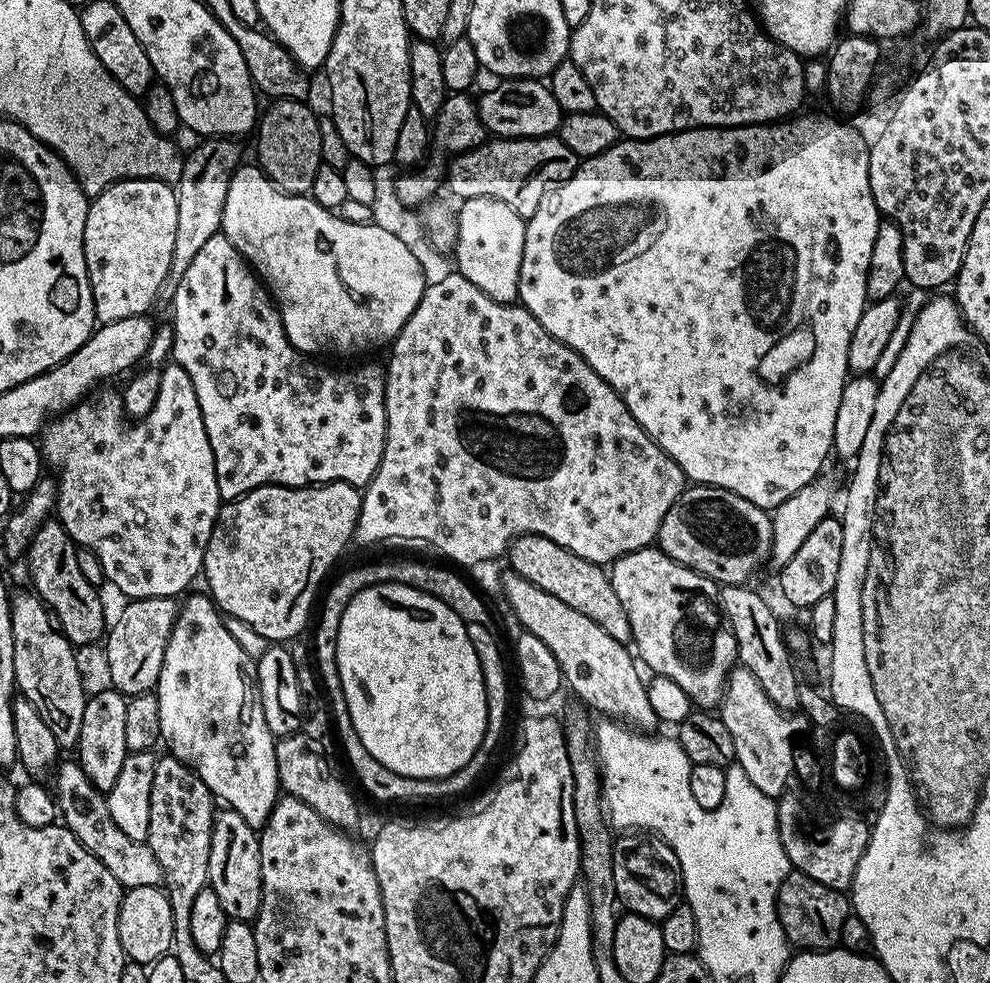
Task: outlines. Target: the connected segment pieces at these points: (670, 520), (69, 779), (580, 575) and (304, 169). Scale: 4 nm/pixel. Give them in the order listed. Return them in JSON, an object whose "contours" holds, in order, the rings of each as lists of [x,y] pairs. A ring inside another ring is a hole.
{"contours":[[[[697,484],[685,487],[674,506],[666,510],[656,540],[659,549],[674,562],[715,580],[717,585],[744,586],[769,555],[772,518],[765,509],[730,490]]],[[[75,759],[62,764],[55,769],[54,799],[63,827],[70,829],[74,838],[78,838],[78,842],[82,842],[82,846],[86,846],[86,850],[90,850],[90,854],[94,854],[94,858],[98,858],[98,862],[102,862],[102,866],[118,878],[121,889],[159,885],[164,879],[164,872],[158,866],[158,858],[154,858],[150,846],[145,841],[126,838],[122,830],[114,826],[108,814],[105,793],[93,787]]],[[[534,534],[519,536],[508,546],[506,553],[507,567],[517,572],[526,582],[534,582],[538,590],[546,590],[546,594],[554,594],[566,606],[578,610],[578,614],[586,614],[590,622],[598,622],[610,638],[627,645],[632,639],[630,618],[626,618],[624,603],[614,594],[612,577],[601,565],[590,562],[586,558],[578,558],[578,554],[567,552],[558,542],[550,542],[550,538],[542,538]]],[[[278,100],[269,103],[269,108],[263,109],[258,120],[258,133],[260,137],[256,140],[256,156],[258,167],[263,170],[264,175],[281,188],[283,192],[288,192],[291,196],[303,196],[311,193],[314,186],[314,174],[318,174],[321,166],[320,159],[320,120],[310,109],[304,100]]]]}

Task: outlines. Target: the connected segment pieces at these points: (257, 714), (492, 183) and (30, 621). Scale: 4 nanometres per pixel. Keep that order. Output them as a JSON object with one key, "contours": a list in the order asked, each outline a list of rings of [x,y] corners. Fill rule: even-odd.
{"contours":[[[[189,595],[185,604],[179,605],[176,621],[172,626],[172,633],[168,638],[166,646],[166,654],[162,658],[162,670],[160,677],[155,686],[155,694],[158,698],[158,718],[160,719],[160,738],[166,745],[167,751],[176,759],[188,765],[192,771],[198,774],[198,778],[202,778],[202,782],[206,782],[206,786],[213,794],[217,801],[223,802],[227,807],[234,809],[238,814],[242,814],[242,818],[249,826],[257,830],[264,827],[264,823],[270,818],[272,808],[281,795],[282,789],[280,779],[278,778],[278,766],[276,765],[276,740],[272,735],[270,726],[266,726],[266,718],[262,714],[262,702],[260,694],[256,686],[256,673],[254,671],[254,662],[246,654],[246,650],[242,650],[242,646],[238,646],[238,642],[234,642],[232,632],[226,630],[224,625],[224,616],[219,608],[216,607],[211,595],[204,596]]],[[[542,136],[539,138],[492,138],[480,145],[479,148],[472,148],[469,152],[461,152],[455,157],[452,169],[446,176],[446,188],[449,188],[454,195],[460,196],[461,201],[470,198],[494,198],[500,202],[512,206],[520,216],[525,218],[532,216],[534,210],[538,210],[538,202],[548,193],[548,189],[559,186],[565,180],[569,180],[576,173],[578,157],[559,138]]],[[[13,591],[10,596],[12,613],[12,645],[14,646],[15,687],[23,699],[29,700],[42,714],[42,722],[50,726],[57,745],[61,749],[79,745],[84,713],[84,680],[76,665],[73,645],[68,643],[63,632],[51,629],[46,616],[48,609],[35,591]]]]}

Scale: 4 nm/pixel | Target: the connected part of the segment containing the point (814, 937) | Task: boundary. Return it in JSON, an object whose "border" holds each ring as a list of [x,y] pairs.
{"border":[[[789,871],[780,883],[776,895],[776,917],[793,949],[827,950],[837,947],[840,944],[842,922],[846,922],[849,914],[850,900],[845,893],[822,886],[822,882],[814,882],[814,878],[804,872]]]}

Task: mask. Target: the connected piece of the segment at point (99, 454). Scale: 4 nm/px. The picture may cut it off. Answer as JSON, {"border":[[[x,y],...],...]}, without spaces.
{"border":[[[172,362],[162,371],[162,390],[158,390],[158,402],[146,418],[136,423],[129,423],[124,414],[124,402],[119,395],[104,392],[101,396],[85,399],[74,408],[68,409],[59,418],[52,418],[45,423],[38,436],[38,447],[43,459],[54,467],[60,468],[60,476],[56,480],[55,515],[64,529],[79,547],[88,548],[96,553],[98,562],[104,571],[104,579],[113,584],[124,598],[141,600],[155,596],[179,597],[179,592],[187,593],[195,576],[201,575],[204,567],[204,551],[210,542],[210,534],[214,530],[214,522],[218,518],[222,501],[218,490],[218,478],[214,470],[214,454],[210,450],[210,438],[206,438],[206,426],[202,422],[202,410],[198,406],[198,394],[194,394],[194,382],[186,374],[186,370],[178,363]]]}

